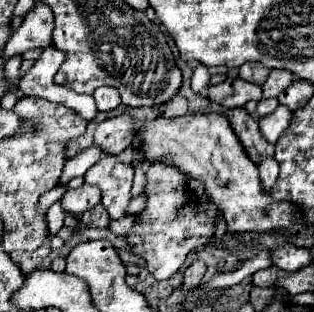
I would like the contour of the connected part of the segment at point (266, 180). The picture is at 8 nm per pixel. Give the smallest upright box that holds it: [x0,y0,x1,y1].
[259,157,279,191]

